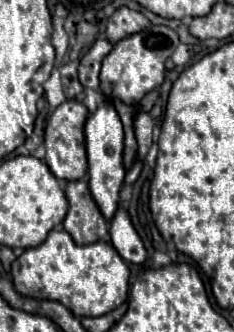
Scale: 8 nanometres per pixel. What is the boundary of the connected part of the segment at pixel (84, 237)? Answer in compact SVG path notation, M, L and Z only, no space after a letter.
M87 179L69 181L65 187L69 199L69 213L63 221L65 231L73 237L77 245L89 245L101 241L107 235L107 221L99 211L95 199L91 197Z

